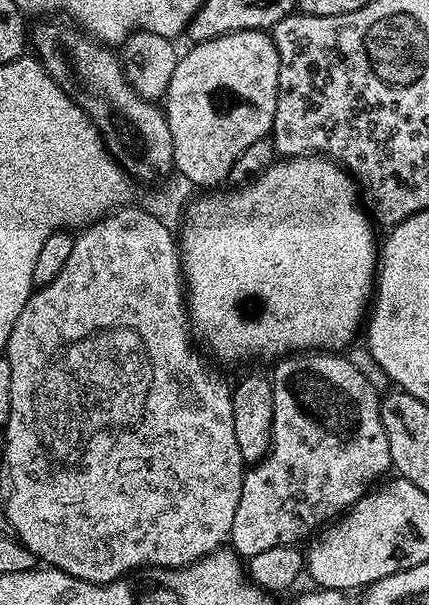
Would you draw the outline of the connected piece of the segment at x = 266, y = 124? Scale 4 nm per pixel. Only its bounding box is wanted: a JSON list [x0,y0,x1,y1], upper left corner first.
[165,30,279,190]

